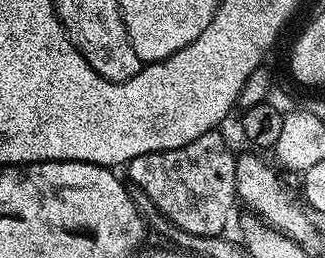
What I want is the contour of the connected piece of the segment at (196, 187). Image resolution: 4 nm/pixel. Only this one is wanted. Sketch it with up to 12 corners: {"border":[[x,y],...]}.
{"border":[[222,131],[137,154],[126,179],[181,230],[223,236],[235,157]]}

